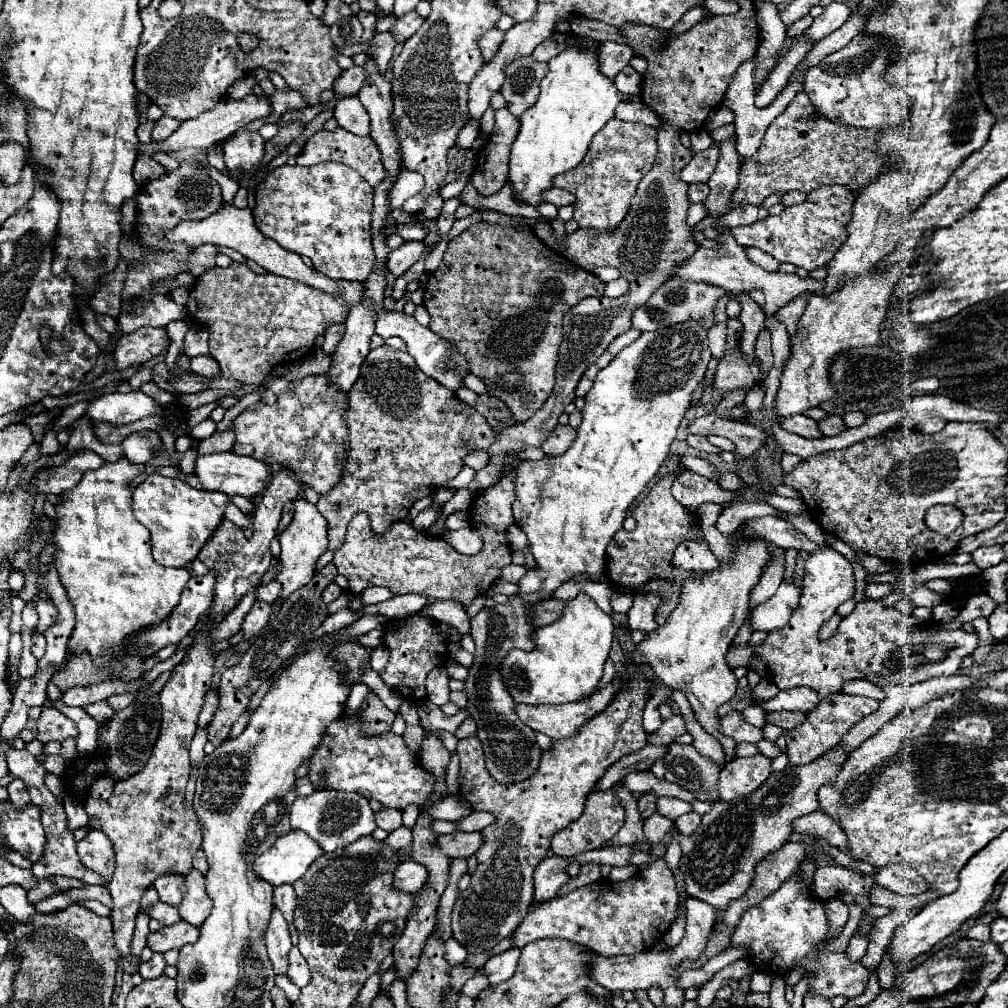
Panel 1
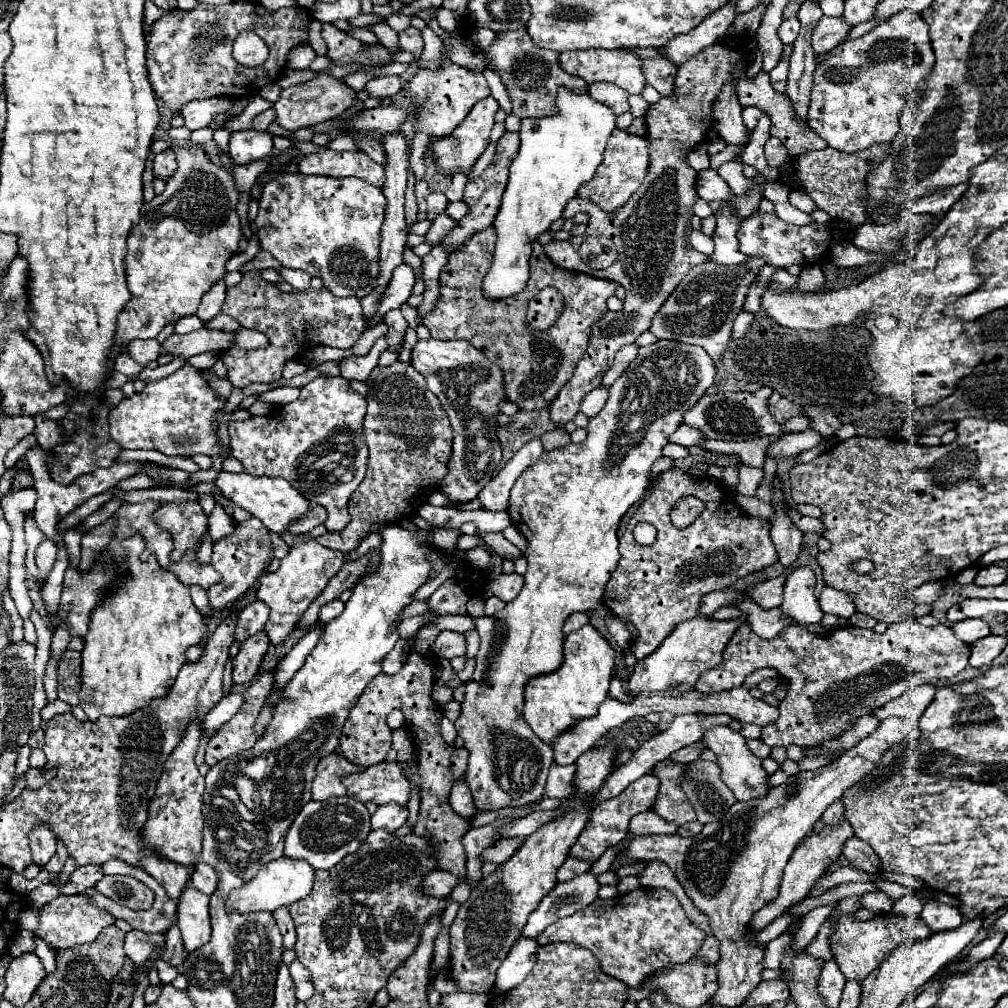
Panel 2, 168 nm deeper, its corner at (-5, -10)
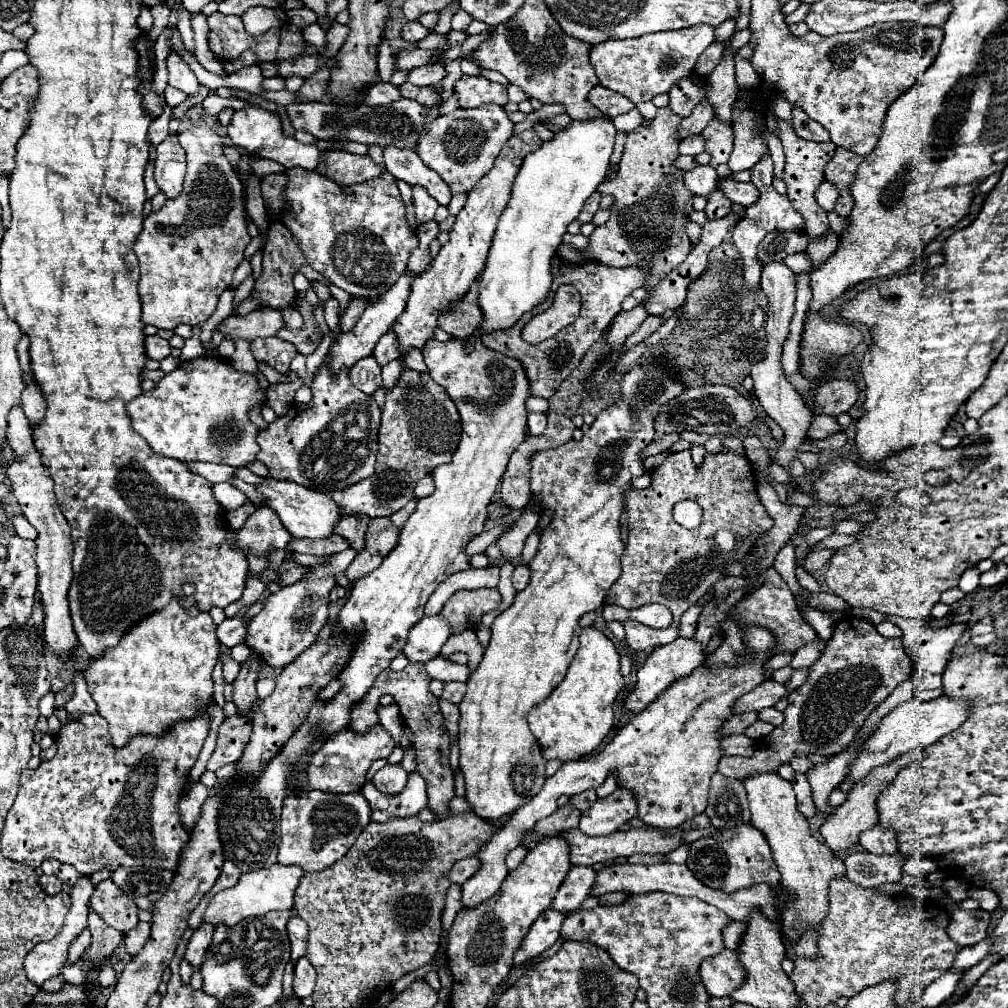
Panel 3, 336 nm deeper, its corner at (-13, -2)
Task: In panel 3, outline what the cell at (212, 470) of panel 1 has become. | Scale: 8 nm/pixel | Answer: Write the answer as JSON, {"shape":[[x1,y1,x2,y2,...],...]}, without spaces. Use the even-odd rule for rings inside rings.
{"shape":[[268,477,264,479,264,485,258,485,258,491,266,497,266,505,278,513,282,525,290,531,292,537,330,537,334,533,334,527,342,519,340,505,330,495,306,489,302,485,294,485,292,481,274,481,272,477]]}

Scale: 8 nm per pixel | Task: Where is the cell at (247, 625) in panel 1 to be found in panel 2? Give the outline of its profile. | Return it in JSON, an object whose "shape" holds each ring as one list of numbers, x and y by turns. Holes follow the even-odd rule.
{"shape":[[264,629,258,631,254,637,248,637,240,645,240,651,234,657,234,661,232,661,234,663,234,673,232,673,234,683,248,683,248,681,252,681,252,677,256,675,268,645,270,645,270,639,268,639]]}

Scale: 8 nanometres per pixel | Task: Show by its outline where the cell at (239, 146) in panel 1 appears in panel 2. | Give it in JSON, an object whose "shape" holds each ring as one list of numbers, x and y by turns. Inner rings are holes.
{"shape":[[236,131,230,135,230,157,236,165,260,161,272,151,272,135,266,131]]}

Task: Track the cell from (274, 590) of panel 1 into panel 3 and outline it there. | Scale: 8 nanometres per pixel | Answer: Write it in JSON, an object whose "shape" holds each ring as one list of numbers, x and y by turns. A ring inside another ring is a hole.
{"shape":[[242,617,224,619,224,621,216,627,216,637,218,637,220,645,234,647,234,645,238,645,238,643,244,643,246,625,248,625,248,623,246,623]]}

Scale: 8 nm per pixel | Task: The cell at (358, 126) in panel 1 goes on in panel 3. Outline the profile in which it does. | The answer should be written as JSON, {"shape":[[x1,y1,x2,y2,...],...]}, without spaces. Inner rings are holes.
{"shape":[[384,149,384,159,386,159,386,169,396,179,406,181,408,185,420,185,440,205,450,205,452,193,450,193,448,185,438,177,438,173,428,169,414,151,410,151,410,149]]}

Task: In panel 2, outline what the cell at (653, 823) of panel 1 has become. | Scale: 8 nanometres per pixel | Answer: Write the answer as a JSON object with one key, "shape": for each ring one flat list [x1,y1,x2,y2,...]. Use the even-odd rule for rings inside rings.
{"shape":[[888,717,880,721,872,735,862,739,854,749,842,753,836,761,814,771,800,771,788,777,788,783,770,787,762,797,738,801,726,813,730,819,724,817,724,823,714,821,704,825,698,837,640,835,616,857,620,865,652,859,664,861,674,871,692,903,708,917,714,937,720,939,720,959,716,963,718,991,712,1003,738,1007,760,983,764,949,754,945,754,937,746,937,746,923,752,913,766,905,766,901,772,901,774,893,778,893,778,881,782,879,784,865,796,845,810,835,826,807,840,799,850,785,858,783,880,761,886,749,900,741,914,741,914,737,918,737,916,721]]}

